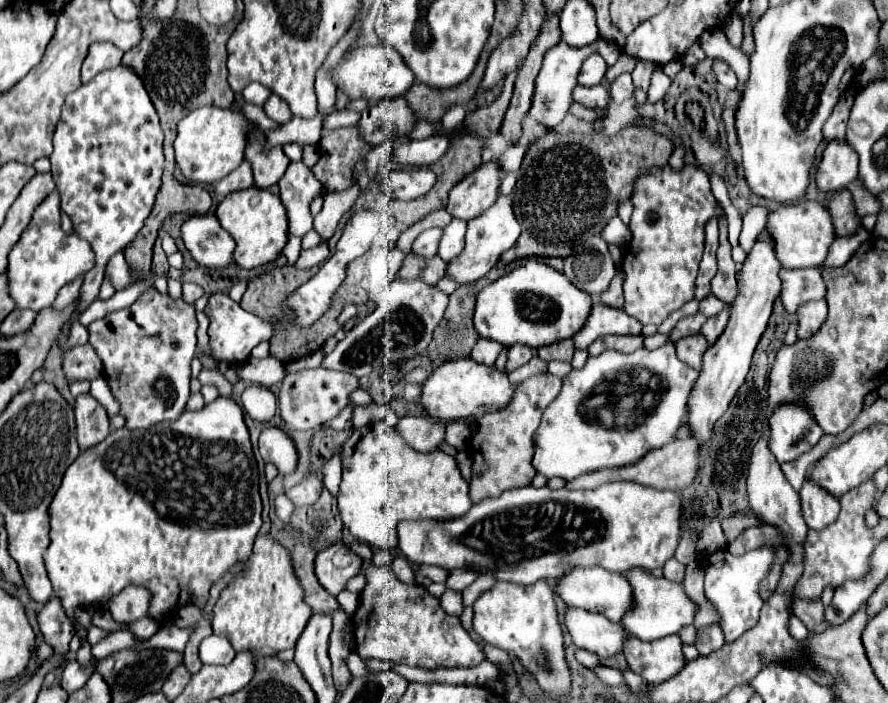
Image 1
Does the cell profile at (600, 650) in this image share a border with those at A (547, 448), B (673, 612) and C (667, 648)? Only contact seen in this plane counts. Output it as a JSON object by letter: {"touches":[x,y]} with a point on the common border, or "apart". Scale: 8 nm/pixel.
{"A":"apart","B":{"touches":[624,627]},"C":{"touches":[623,643]}}

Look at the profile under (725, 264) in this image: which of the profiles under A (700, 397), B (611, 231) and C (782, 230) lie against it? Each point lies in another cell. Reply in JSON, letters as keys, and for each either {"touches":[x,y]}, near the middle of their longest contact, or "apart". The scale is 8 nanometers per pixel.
{"A":{"touches":[736,289]},"B":"apart","C":"apart"}

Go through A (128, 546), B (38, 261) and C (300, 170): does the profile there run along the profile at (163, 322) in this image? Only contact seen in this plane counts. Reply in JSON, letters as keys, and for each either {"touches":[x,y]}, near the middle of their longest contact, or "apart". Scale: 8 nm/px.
{"A":{"touches":[141,428]},"B":"apart","C":"apart"}

